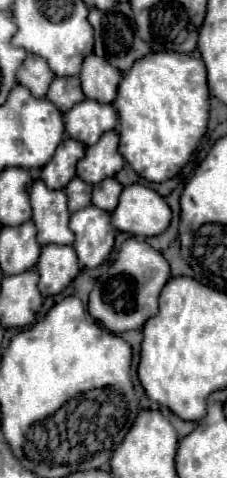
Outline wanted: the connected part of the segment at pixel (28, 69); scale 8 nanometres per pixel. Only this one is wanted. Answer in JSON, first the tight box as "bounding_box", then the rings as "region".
{"bounding_box":[16,54,54,98],"region":[[[28,54],[28,58],[22,62],[16,74],[18,82],[26,86],[36,98],[44,98],[48,92],[50,82],[54,80],[54,72],[48,68],[46,60],[34,54]]]}

